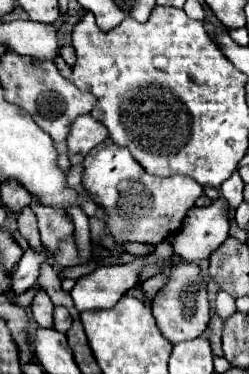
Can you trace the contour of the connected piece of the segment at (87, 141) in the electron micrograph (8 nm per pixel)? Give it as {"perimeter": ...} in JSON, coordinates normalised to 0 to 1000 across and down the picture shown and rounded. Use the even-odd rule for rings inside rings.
{"perimeter":[[[329,305],[313,310],[273,353],[265,385],[273,385],[273,422],[289,439],[321,439],[337,428],[337,417],[394,390],[402,380],[418,380],[434,369],[434,348],[418,348],[418,337],[402,326],[386,326],[361,305]]]}

